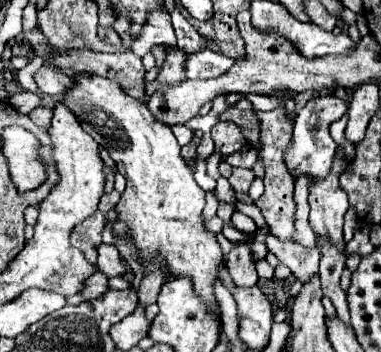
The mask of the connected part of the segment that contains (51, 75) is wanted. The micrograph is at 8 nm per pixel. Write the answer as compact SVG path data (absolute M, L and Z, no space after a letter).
M40 69L36 75L34 75L36 83L38 83L38 89L46 95L52 95L56 99L62 99L64 91L74 85L74 79L68 77L66 73L60 73L60 71L50 71L50 69Z

